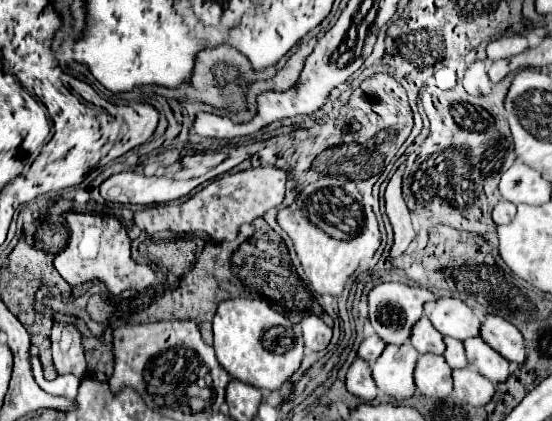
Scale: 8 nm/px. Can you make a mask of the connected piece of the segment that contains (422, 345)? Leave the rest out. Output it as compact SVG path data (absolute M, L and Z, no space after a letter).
M422 316L422 318L414 324L410 342L412 342L412 346L414 346L420 354L426 354L426 352L444 354L444 348L446 348L444 342L442 342L442 334L432 326L432 322L430 322L426 316Z

